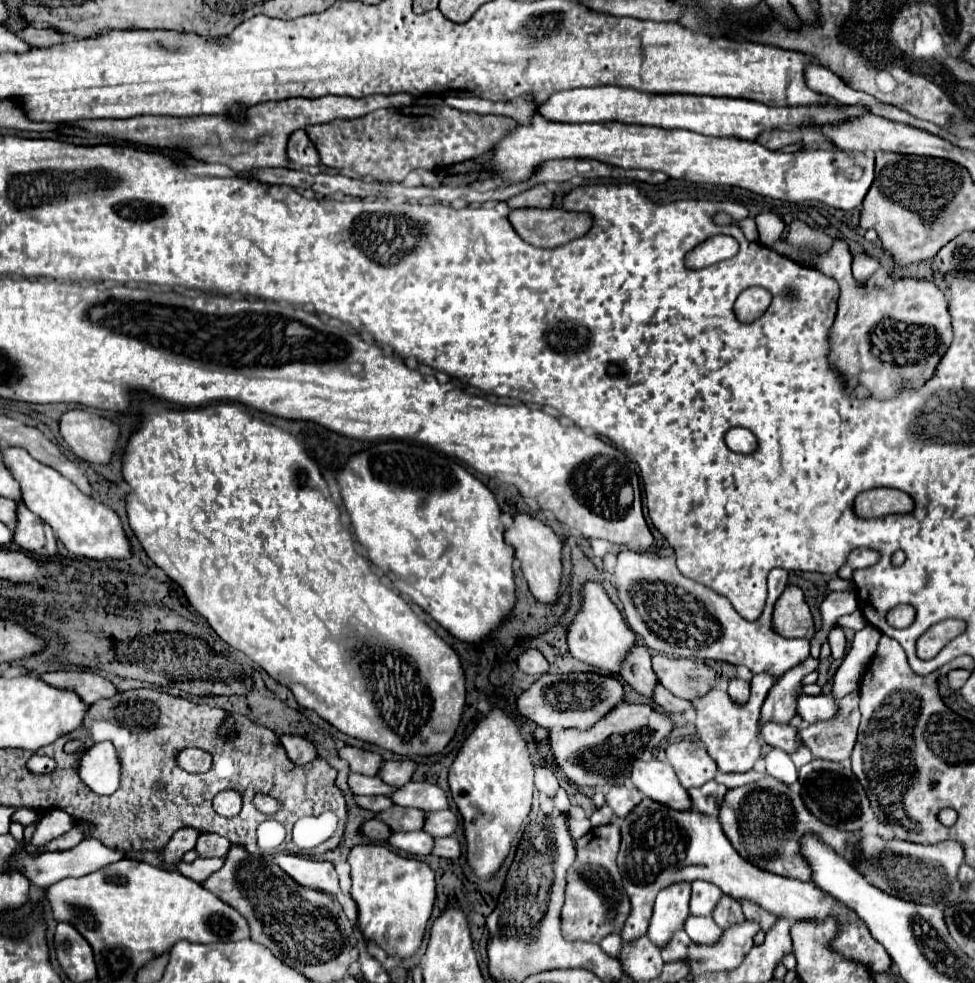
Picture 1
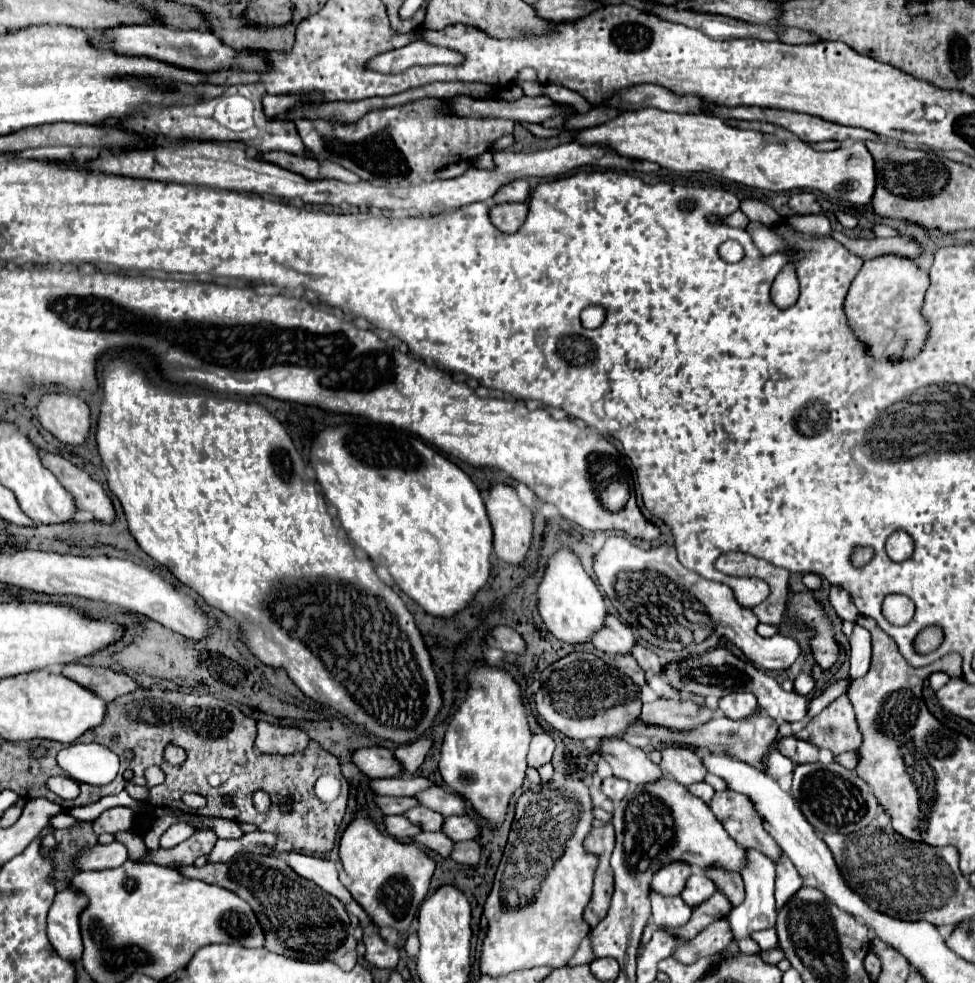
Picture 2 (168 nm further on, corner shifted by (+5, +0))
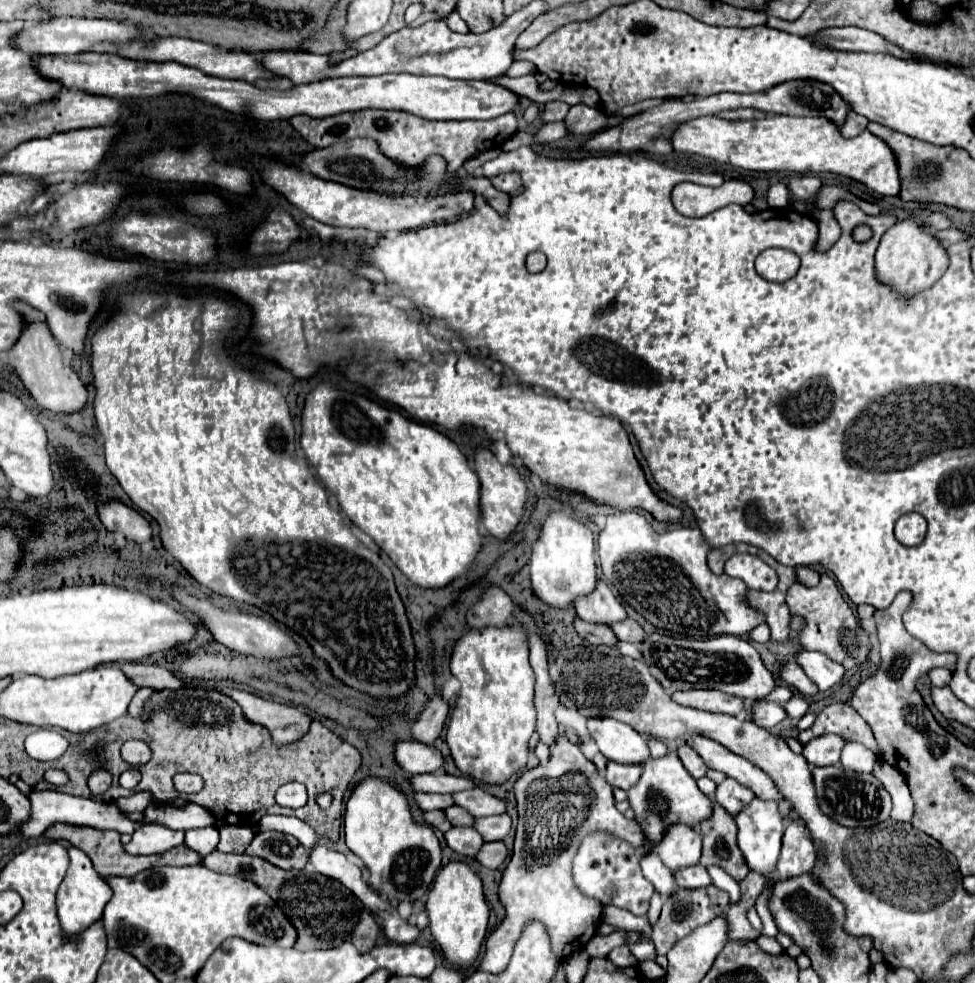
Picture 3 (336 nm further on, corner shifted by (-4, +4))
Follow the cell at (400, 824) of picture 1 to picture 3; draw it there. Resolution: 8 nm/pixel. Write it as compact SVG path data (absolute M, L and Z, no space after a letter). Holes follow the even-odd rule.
M449 806L443 812L447 814L447 818L453 826L473 826L473 816L467 810L459 808L459 806Z

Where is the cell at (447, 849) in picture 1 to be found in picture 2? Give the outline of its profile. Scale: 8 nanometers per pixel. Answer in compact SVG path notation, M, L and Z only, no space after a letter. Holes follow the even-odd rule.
M458 842L456 846L454 846L454 854L452 854L452 860L456 860L456 862L460 862L460 864L470 864L470 866L474 866L474 864L478 864L478 860L480 860L480 850L482 850L482 846L478 844L478 842Z

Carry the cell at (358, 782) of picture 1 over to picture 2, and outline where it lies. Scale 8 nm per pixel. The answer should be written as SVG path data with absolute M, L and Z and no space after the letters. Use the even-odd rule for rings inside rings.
M394 776L394 778L372 780L370 786L380 796L416 796L418 792L432 788L434 782L422 776Z

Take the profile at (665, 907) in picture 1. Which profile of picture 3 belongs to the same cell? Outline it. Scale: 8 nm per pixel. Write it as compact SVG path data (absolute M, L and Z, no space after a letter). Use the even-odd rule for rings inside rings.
M671 826L667 830L667 836L661 840L659 848L659 858L661 862L671 870L687 868L699 864L701 858L701 834L695 828L689 826Z

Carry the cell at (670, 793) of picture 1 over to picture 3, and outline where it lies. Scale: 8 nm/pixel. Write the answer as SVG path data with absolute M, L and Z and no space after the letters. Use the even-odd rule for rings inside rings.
M591 718L587 720L587 728L603 756L613 762L641 766L651 758L647 740L623 722L611 718Z

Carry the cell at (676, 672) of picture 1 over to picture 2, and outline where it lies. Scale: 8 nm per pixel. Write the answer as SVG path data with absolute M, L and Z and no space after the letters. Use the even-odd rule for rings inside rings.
M640 642L634 644L634 648L632 648L632 656L636 658L636 662L640 664L642 670L654 670L656 674L662 672L662 666L664 666L664 664L660 662L660 658L658 658L652 650L648 650L646 646L642 646Z

